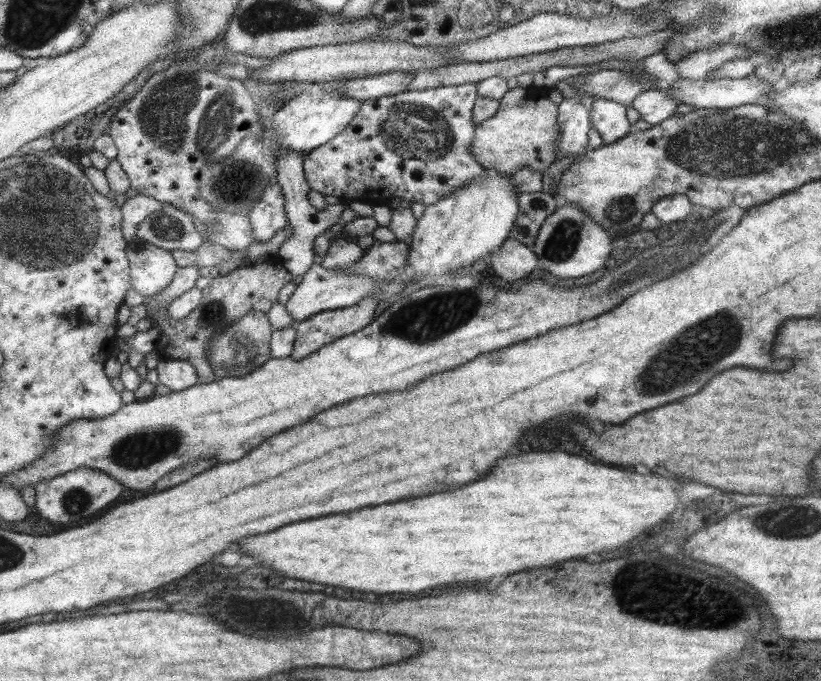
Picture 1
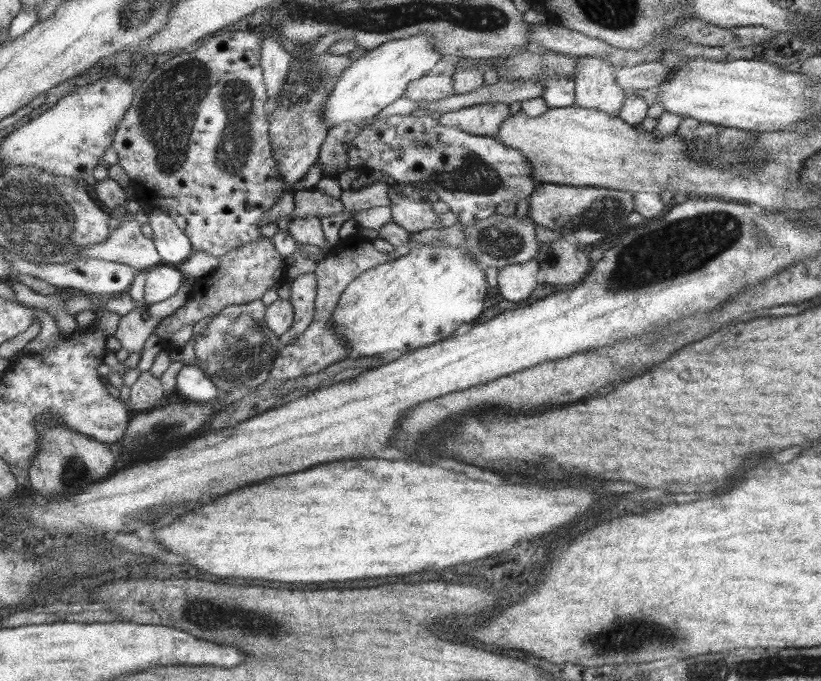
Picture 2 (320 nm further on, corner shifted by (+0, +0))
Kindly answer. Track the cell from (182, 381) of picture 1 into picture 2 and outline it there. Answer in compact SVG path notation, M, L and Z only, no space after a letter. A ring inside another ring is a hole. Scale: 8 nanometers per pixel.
M184 365L177 375L177 390L189 400L213 400L219 388L211 382L208 373L200 366Z

